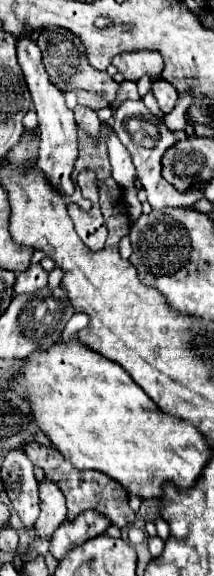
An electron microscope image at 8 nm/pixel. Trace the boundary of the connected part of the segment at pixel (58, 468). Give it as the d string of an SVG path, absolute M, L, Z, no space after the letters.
M30 443L30 445L24 447L24 451L32 459L32 463L42 467L44 473L62 489L62 493L66 497L66 505L68 505L68 519L76 519L76 515L84 513L86 509L92 509L92 511L98 511L100 515L104 515L106 519L110 519L110 523L120 527L120 529L132 525L136 513L128 507L128 497L130 495L112 477L108 477L104 473L84 473L84 471L72 467L72 463L68 463L64 459L64 455L60 455L60 451L56 451L54 447L44 447L44 445L38 445L38 443Z

